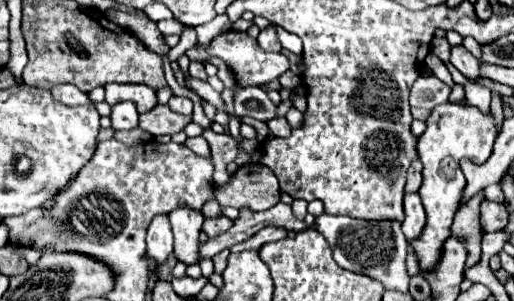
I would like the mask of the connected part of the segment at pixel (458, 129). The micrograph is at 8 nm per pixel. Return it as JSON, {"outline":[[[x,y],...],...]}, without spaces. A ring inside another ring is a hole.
{"outline":[[[444,103],[432,111],[432,115],[426,119],[426,131],[418,137],[418,155],[424,165],[422,171],[422,187],[420,187],[420,197],[422,205],[426,209],[426,225],[416,243],[410,243],[418,263],[420,271],[428,271],[432,263],[440,257],[440,247],[444,245],[444,239],[452,235],[450,227],[454,221],[454,213],[460,207],[460,199],[464,195],[464,175],[458,169],[458,161],[462,157],[472,159],[472,163],[484,163],[490,153],[492,145],[496,141],[496,127],[492,115],[480,113],[472,105],[462,105],[462,103]]]}

